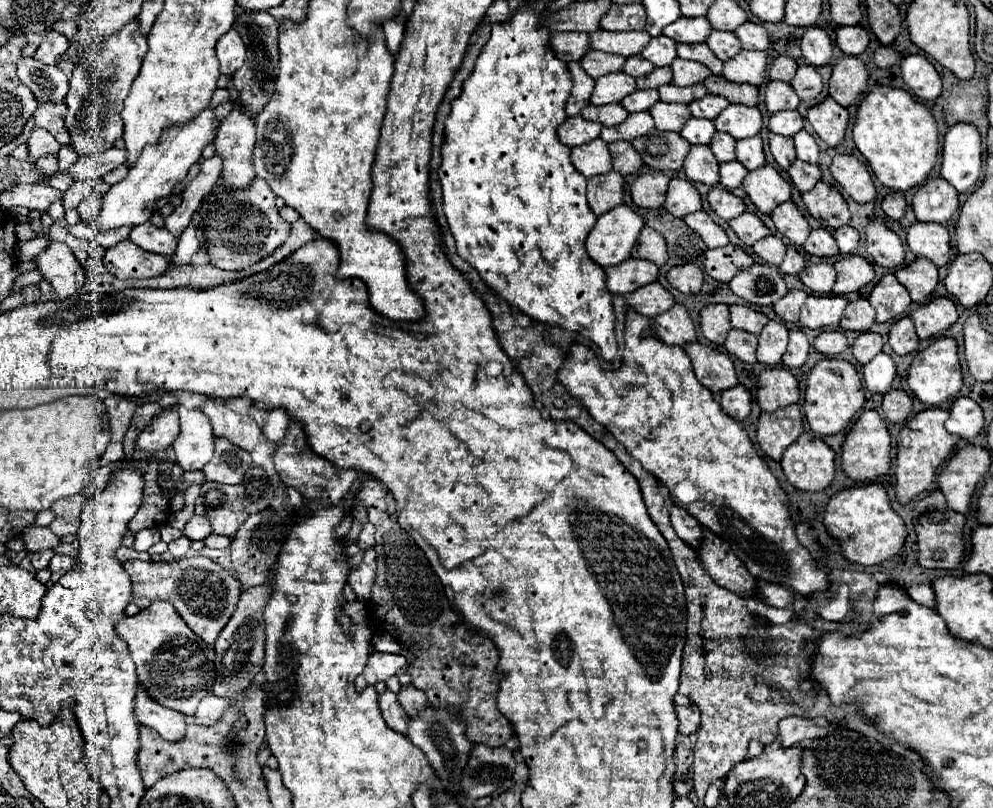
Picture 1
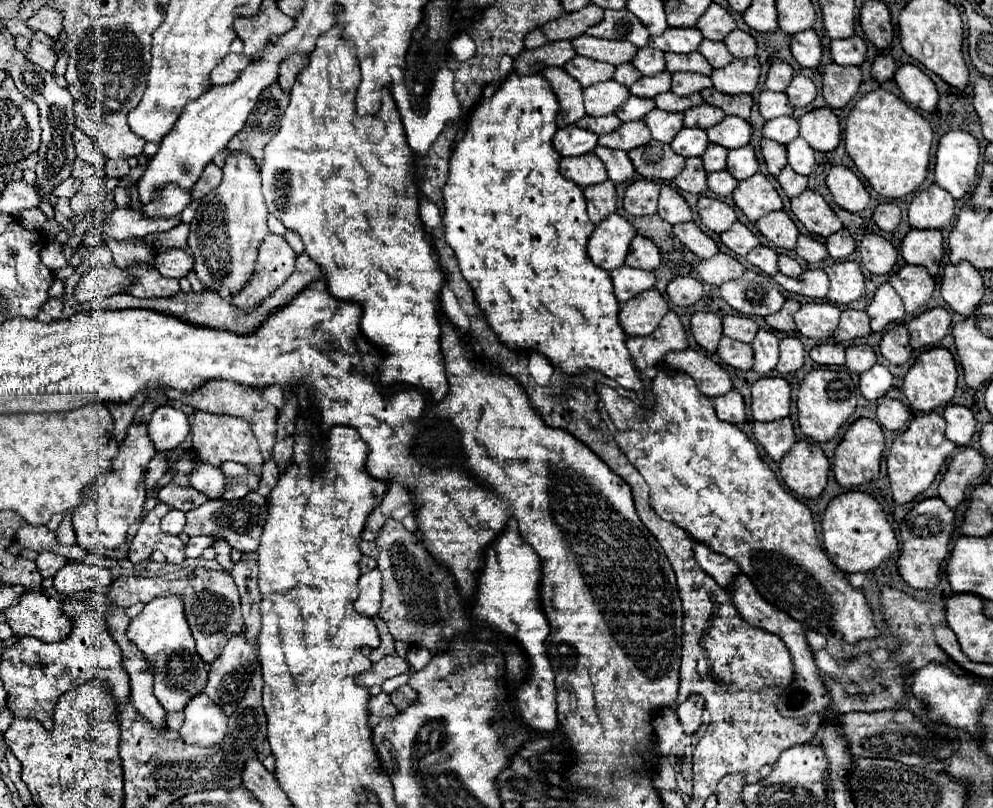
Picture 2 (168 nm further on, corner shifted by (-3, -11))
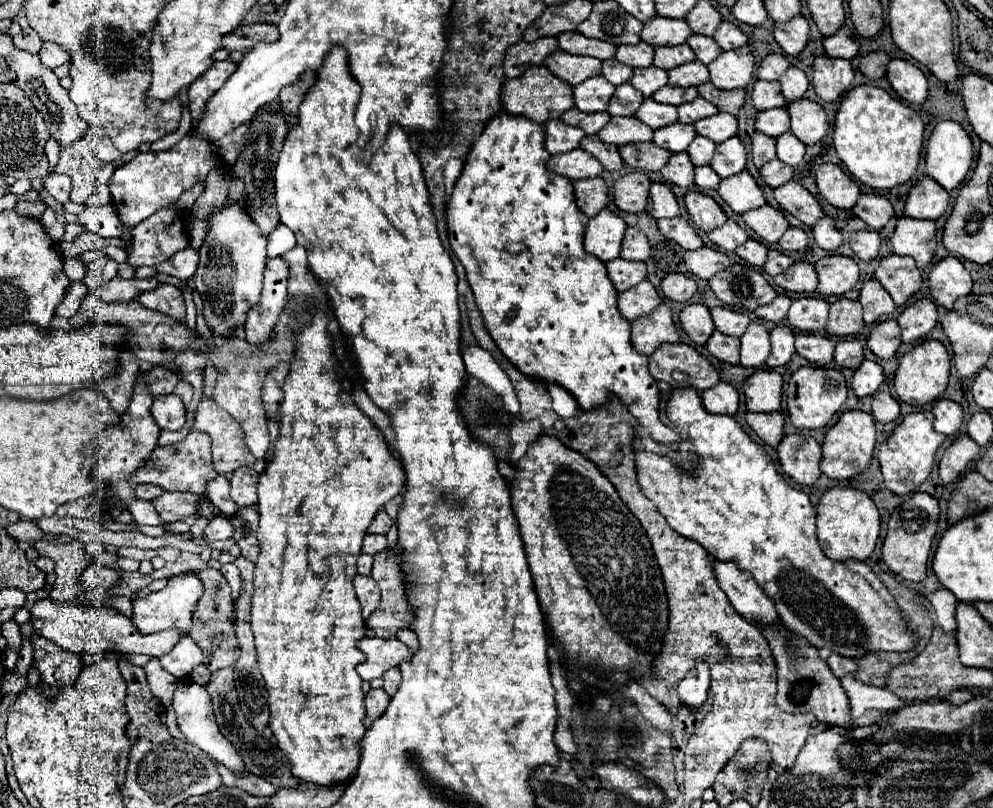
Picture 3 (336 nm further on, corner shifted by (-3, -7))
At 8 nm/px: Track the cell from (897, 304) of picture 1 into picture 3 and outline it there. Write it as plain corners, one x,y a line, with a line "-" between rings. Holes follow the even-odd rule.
868,280
862,284
858,302
864,308
864,322
866,324
874,324
882,316
892,314
896,310
896,304
890,300
890,296
882,288
882,284
878,284
878,280

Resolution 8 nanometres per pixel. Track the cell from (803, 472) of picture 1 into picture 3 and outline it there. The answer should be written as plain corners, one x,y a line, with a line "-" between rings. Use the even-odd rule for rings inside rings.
806,434
784,436
778,444
778,460
782,470
802,486
810,486
820,476
820,444

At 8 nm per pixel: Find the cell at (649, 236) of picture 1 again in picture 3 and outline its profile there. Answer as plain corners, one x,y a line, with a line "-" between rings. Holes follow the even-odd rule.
626,228
624,240
622,240
622,250
620,256
626,260
648,260
650,256
650,244
646,240
646,236
638,230
638,228

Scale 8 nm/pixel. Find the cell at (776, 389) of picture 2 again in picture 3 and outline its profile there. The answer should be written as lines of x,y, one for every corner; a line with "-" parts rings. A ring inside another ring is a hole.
756,370
744,382
744,400
750,412
776,412
782,404
782,376
776,370

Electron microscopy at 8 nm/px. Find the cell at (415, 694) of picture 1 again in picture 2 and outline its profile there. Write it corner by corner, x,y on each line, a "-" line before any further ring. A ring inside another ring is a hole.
406,684
406,686
398,688
396,692
392,692
390,698
392,698
392,704
394,704
400,712
404,712
410,704
414,704
414,702
418,700
418,692
412,690
412,688

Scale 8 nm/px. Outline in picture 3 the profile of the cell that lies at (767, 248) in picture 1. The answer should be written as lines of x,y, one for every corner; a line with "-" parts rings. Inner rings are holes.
746,240
742,246
734,250
734,254
738,254
742,260
746,260
752,266
762,266
766,262
766,252
768,248
762,246
758,240

